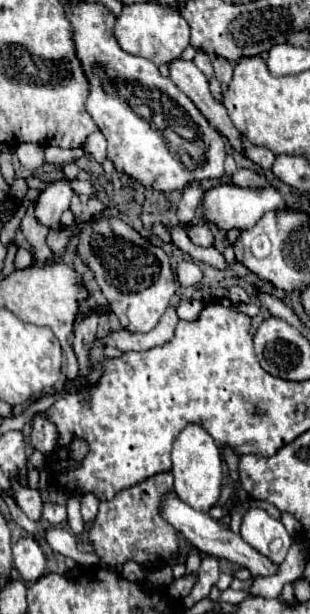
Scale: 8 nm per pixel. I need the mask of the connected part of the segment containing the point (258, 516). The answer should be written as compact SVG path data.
M249 506L245 510L241 522L241 538L275 564L285 560L287 550L293 544L293 538L287 534L285 526L257 506Z

